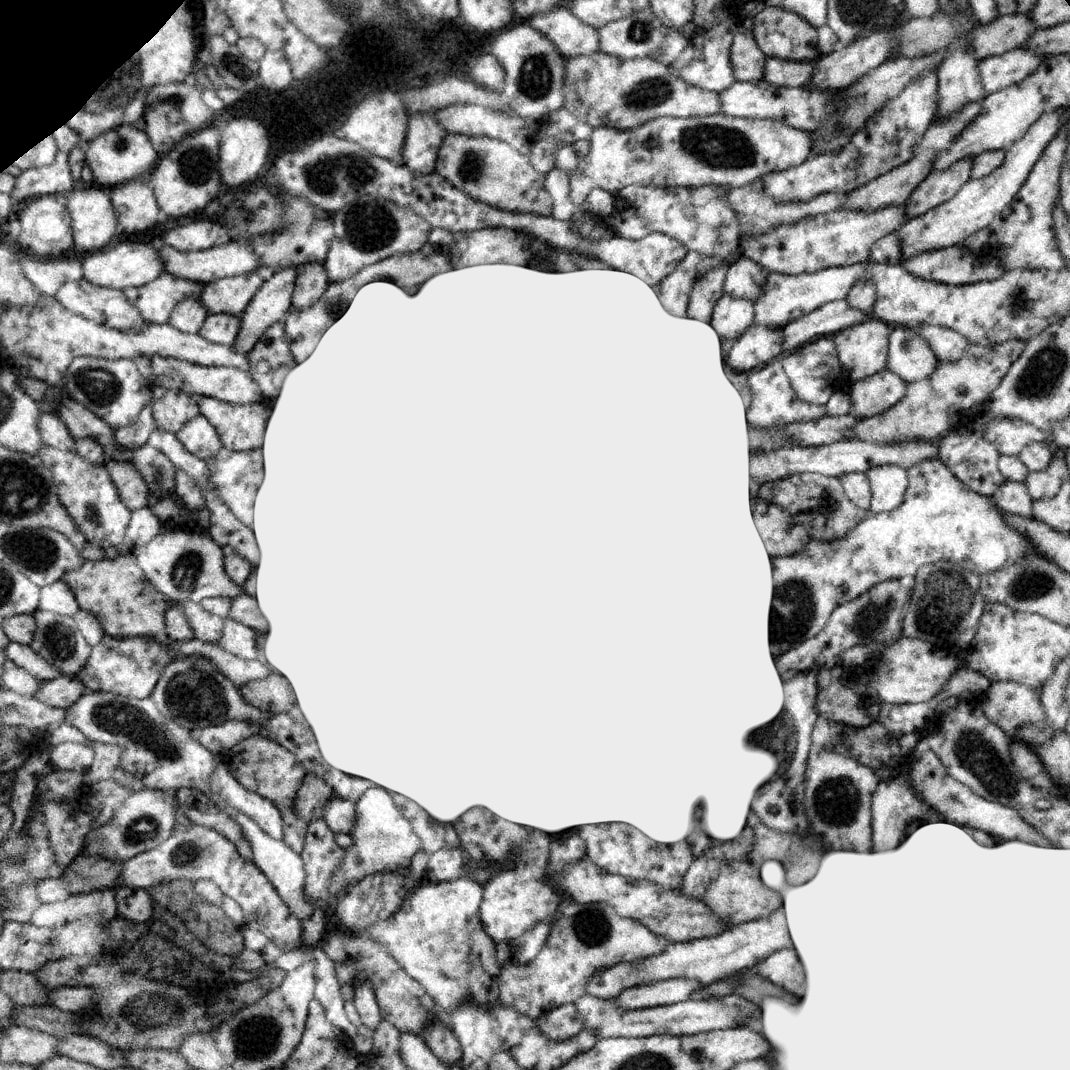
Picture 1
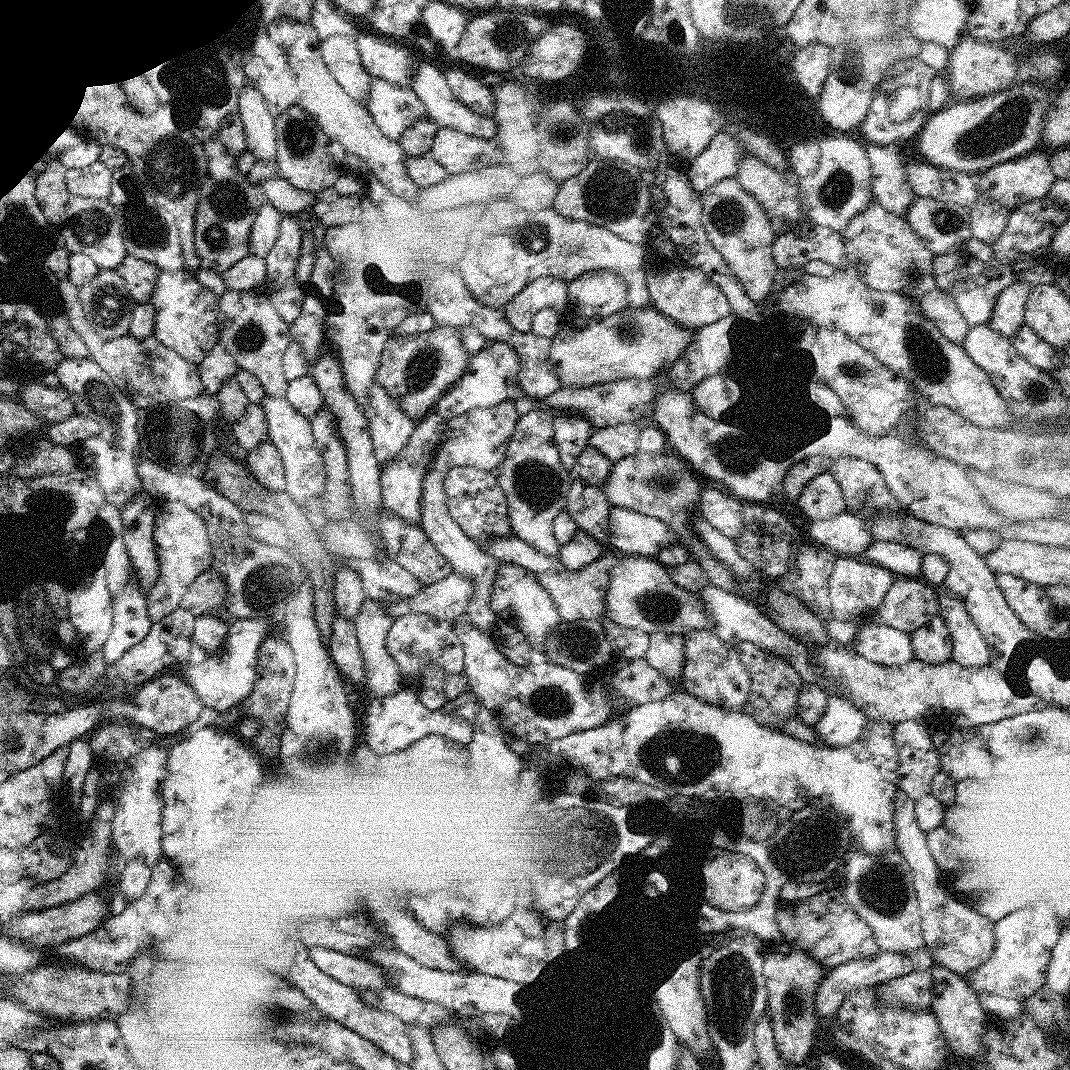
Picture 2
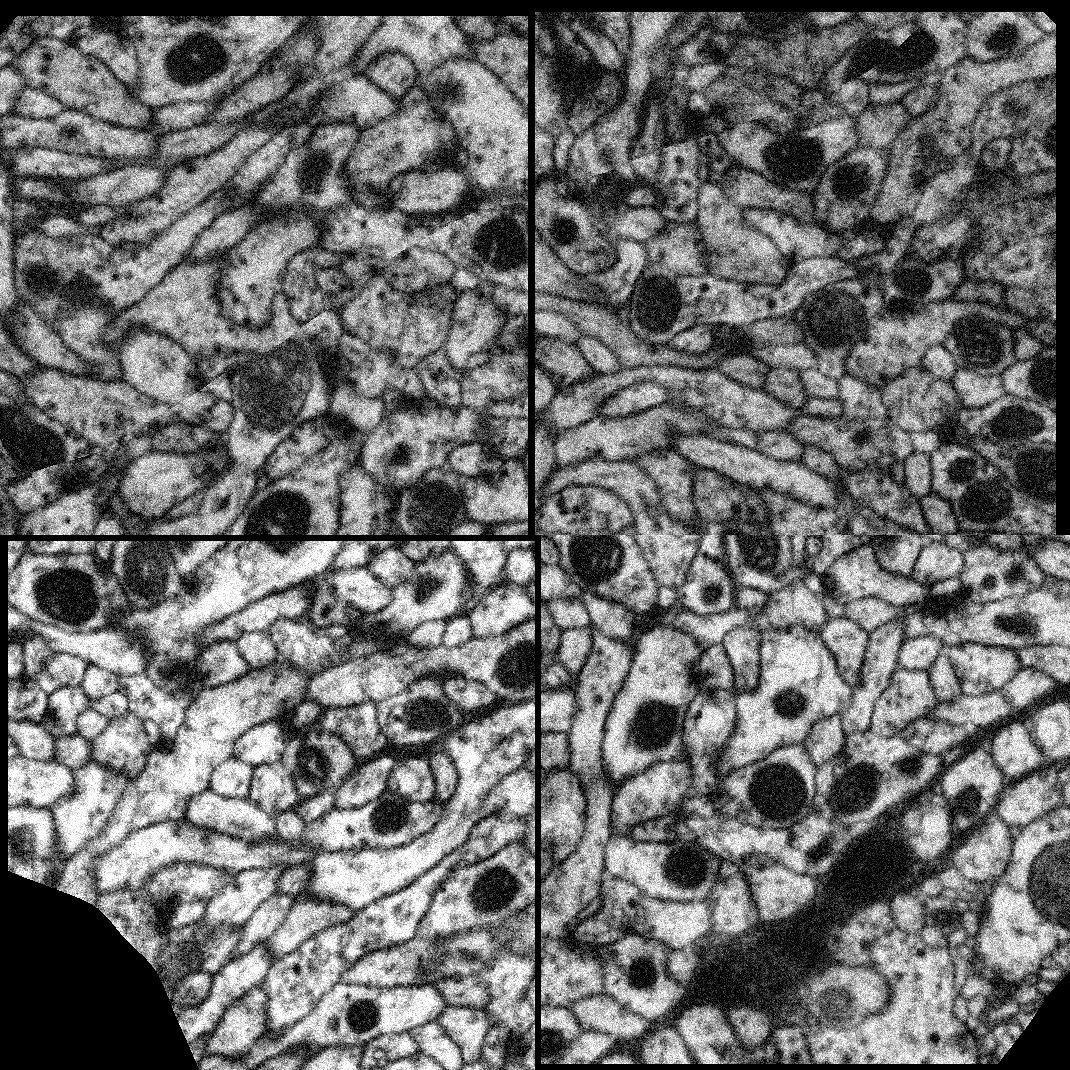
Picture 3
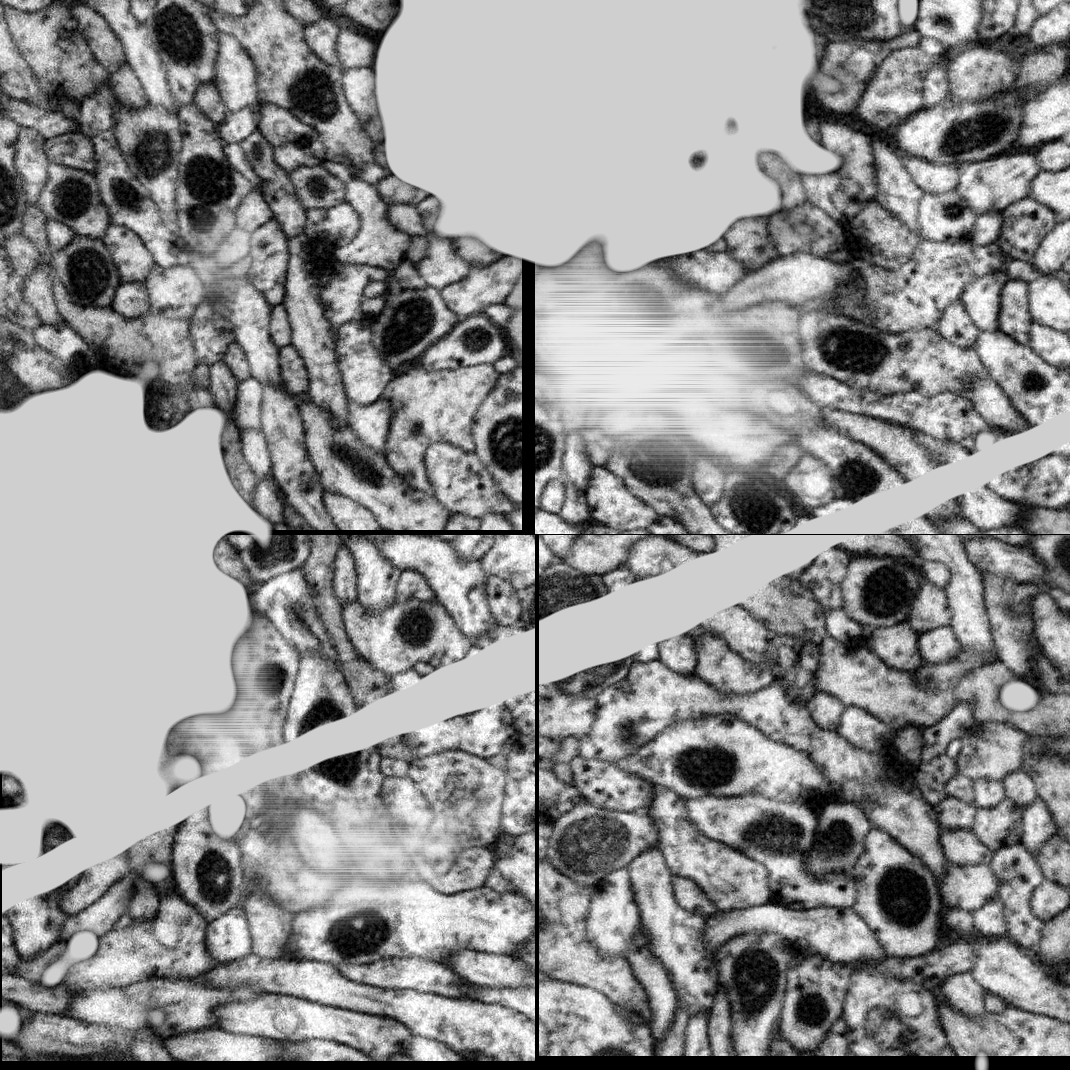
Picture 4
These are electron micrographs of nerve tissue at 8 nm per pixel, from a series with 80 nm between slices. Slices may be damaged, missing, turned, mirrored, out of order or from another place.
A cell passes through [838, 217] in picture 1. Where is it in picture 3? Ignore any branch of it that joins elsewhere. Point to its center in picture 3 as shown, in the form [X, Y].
[484, 751]

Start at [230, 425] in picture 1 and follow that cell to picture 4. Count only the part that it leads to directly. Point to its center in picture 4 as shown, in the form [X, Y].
[378, 245]

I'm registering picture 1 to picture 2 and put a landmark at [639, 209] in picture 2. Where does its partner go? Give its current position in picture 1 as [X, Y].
[403, 219]

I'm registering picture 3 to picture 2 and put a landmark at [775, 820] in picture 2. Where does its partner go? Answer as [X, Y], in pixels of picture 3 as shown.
[186, 548]

